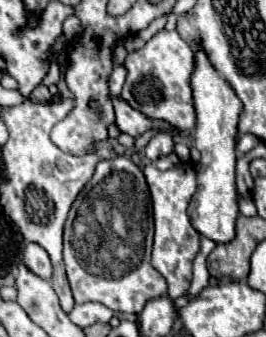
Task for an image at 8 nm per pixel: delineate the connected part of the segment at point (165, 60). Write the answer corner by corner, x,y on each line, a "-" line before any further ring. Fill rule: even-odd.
159,31
143,49
127,55
127,79
121,97
149,117
163,119
175,127
191,131
195,127
195,109
189,87
193,63
193,49
179,37
177,31

